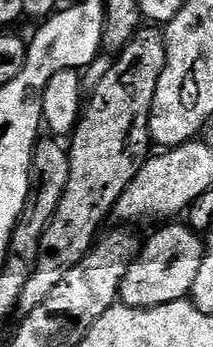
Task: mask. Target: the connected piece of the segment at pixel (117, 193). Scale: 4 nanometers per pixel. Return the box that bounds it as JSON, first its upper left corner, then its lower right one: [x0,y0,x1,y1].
[17,27,167,314]

